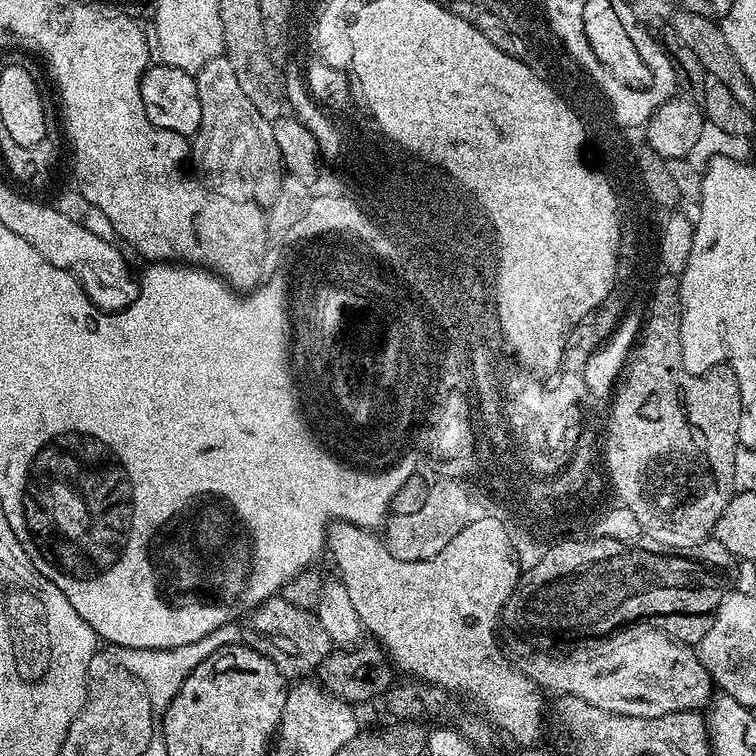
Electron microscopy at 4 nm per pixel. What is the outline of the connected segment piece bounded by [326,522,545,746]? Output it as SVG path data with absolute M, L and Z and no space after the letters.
M470 522L457 527L453 537L446 540L442 550L433 556L413 560L396 559L380 540L378 542L372 537L375 535L369 529L359 528L357 524L329 523L326 535L328 552L336 563L336 572L345 584L346 594L350 596L350 606L358 614L363 631L372 635L369 637L384 649L395 671L397 668L408 675L405 677L415 678L434 688L443 688L457 697L469 696L477 704L475 707L501 733L504 731L517 740L517 745L532 746L537 743L545 693L512 672L507 664L501 663L490 630L497 605L508 597L516 577L512 548L497 544L491 529Z

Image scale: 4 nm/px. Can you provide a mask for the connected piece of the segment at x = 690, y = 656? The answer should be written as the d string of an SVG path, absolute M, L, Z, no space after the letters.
M637 622L610 634L607 646L602 649L588 644L574 664L570 664L570 656L563 661L539 657L530 666L532 676L539 677L542 689L549 693L582 698L582 702L590 702L598 710L619 716L657 720L675 712L707 709L714 696L714 683L700 660L699 651L678 643L660 626L648 636L644 635L643 628Z

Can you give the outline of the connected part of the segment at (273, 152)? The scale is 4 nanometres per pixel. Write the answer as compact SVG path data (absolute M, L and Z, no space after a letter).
M224 55L210 58L206 66L194 73L198 86L198 102L202 102L200 128L190 144L190 160L196 163L203 183L216 190L225 176L236 183L235 193L261 206L271 206L280 192L282 165L278 142L274 142L272 121L262 118L250 98L238 87L238 77Z

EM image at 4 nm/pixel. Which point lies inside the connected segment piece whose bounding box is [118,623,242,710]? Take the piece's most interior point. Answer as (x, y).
(161, 671)

